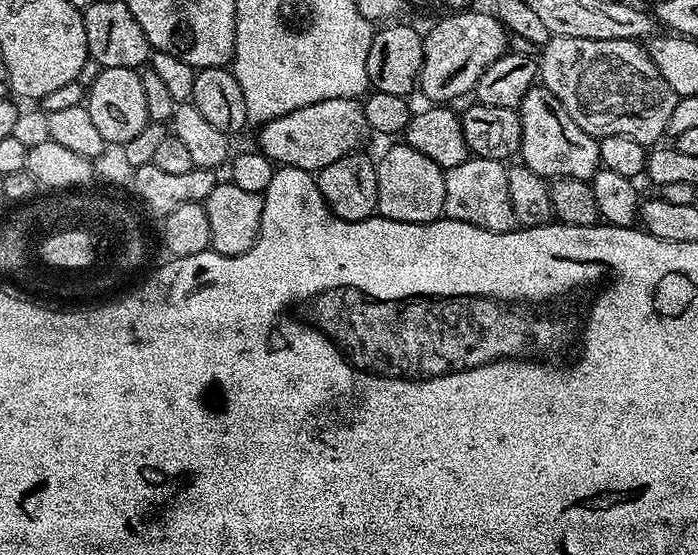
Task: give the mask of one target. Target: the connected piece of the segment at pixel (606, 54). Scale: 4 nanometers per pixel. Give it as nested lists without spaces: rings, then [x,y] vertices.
[[[552,36],[548,43],[543,45],[542,51],[538,56],[538,80],[543,87],[550,90],[550,94],[554,94],[554,98],[558,98],[558,102],[562,102],[562,106],[566,106],[566,114],[570,114],[570,118],[574,118],[574,122],[578,122],[578,126],[586,134],[597,138],[609,136],[610,134],[626,134],[646,146],[655,145],[657,141],[659,141],[656,139],[658,139],[660,135],[663,137],[665,133],[667,133],[670,114],[674,114],[674,106],[678,99],[676,91],[670,86],[670,82],[666,82],[666,78],[662,78],[658,66],[654,66],[654,62],[648,56],[647,47],[645,47],[643,43],[635,40],[591,40],[590,38]]]

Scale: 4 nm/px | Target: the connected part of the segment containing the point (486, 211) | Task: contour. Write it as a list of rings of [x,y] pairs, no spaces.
[[[472,156],[445,171],[444,185],[444,216],[447,219],[466,222],[470,226],[478,226],[491,232],[517,231],[514,206],[510,206],[508,168],[501,161]]]

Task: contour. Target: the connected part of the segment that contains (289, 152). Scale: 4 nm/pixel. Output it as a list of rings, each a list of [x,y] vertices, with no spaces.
[[[326,98],[322,102],[314,102],[310,106],[302,106],[290,114],[282,114],[278,118],[268,120],[259,127],[258,148],[273,165],[286,168],[297,168],[303,172],[317,173],[321,168],[330,166],[330,162],[338,162],[338,158],[359,153],[360,148],[370,137],[370,129],[366,122],[364,105],[359,99]]]

